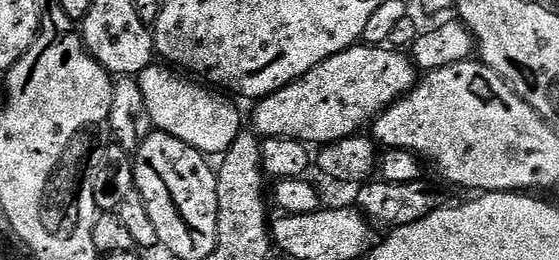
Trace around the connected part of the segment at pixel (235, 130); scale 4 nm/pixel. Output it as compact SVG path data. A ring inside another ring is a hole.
M160 65L148 66L137 80L150 123L206 156L227 151L236 142L241 130L241 116L231 102L233 100L168 65Z

